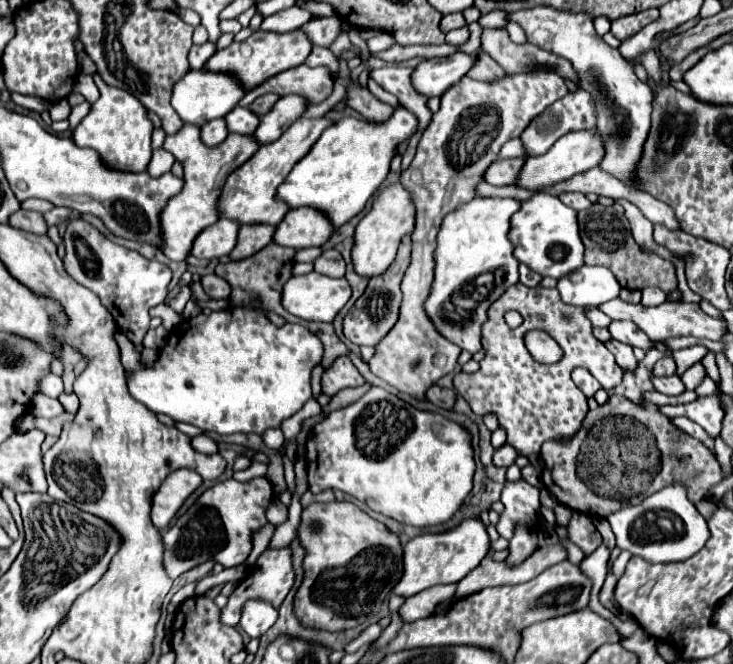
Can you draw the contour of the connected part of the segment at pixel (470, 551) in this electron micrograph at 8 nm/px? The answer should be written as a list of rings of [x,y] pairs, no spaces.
[[[465,520],[465,524],[445,532],[445,534],[423,534],[415,536],[407,542],[403,552],[403,576],[393,586],[393,594],[411,598],[421,590],[427,590],[437,584],[457,584],[471,570],[479,566],[479,562],[489,552],[489,534],[481,520]]]

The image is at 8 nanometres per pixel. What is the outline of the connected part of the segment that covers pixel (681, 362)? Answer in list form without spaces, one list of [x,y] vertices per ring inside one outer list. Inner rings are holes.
[[[691,346],[691,348],[685,348],[685,350],[673,352],[673,360],[677,364],[677,374],[681,376],[681,372],[685,372],[693,362],[703,360],[707,352],[709,352],[709,348],[705,348],[705,346]]]

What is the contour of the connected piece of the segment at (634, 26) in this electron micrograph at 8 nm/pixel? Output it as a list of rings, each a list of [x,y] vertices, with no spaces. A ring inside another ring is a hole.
[[[637,14],[621,16],[621,18],[617,18],[617,20],[611,22],[611,32],[615,34],[615,38],[625,40],[625,38],[637,34],[645,24],[649,24],[649,22],[637,22]]]

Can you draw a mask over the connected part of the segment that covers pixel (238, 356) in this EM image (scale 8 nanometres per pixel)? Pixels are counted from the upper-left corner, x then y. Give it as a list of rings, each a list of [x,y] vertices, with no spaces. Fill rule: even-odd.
[[[245,306],[183,320],[171,330],[169,344],[159,350],[153,366],[141,364],[139,350],[135,350],[125,334],[117,334],[117,344],[121,348],[121,362],[127,372],[129,394],[135,400],[143,402],[155,414],[167,414],[175,422],[187,422],[205,432],[217,434],[263,434],[269,428],[279,428],[283,420],[299,412],[311,398],[311,372],[317,364],[321,364],[323,358],[321,340],[305,326],[283,324],[277,328],[267,320],[265,314]]]

